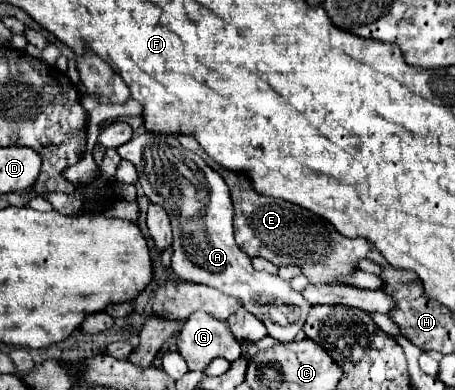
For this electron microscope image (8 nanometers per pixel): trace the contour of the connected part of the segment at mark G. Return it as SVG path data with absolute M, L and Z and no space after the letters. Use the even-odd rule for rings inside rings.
M195 312L185 320L177 336L177 350L189 370L205 370L217 356L225 360L237 360L241 356L241 344L229 330L229 324L207 312Z

